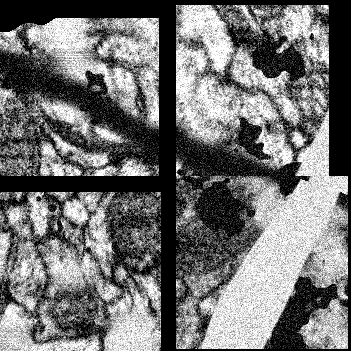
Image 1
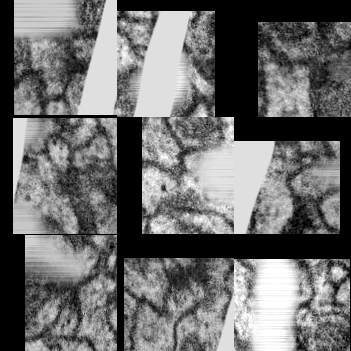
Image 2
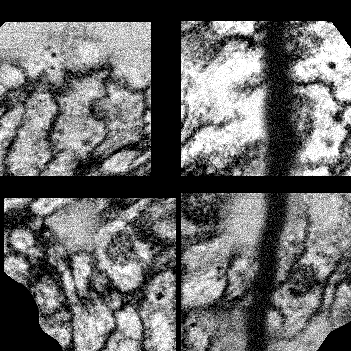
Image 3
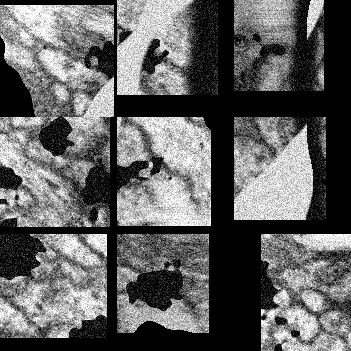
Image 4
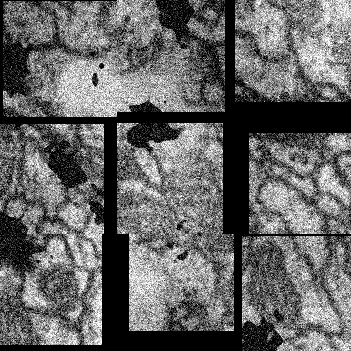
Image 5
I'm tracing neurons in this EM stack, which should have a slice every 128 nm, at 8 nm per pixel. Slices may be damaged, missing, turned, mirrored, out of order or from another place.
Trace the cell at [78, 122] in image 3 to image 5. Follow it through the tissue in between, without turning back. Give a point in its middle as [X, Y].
[52, 286]

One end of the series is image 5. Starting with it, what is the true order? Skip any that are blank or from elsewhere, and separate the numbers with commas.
5, 1, 2, 4, 3

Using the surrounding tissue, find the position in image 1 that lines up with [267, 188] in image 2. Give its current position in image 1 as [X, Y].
[135, 72]

